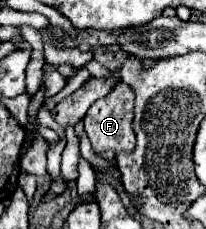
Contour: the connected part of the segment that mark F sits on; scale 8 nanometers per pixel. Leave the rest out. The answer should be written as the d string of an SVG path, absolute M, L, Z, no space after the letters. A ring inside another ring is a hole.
M119 81L111 93L107 93L101 101L95 101L87 115L85 115L85 133L91 141L91 147L95 153L105 153L105 151L113 151L113 153L123 153L123 151L133 151L135 145L135 133L133 133L133 105L135 105L135 97L133 97L133 89L129 89L129 85L125 85L123 81Z

